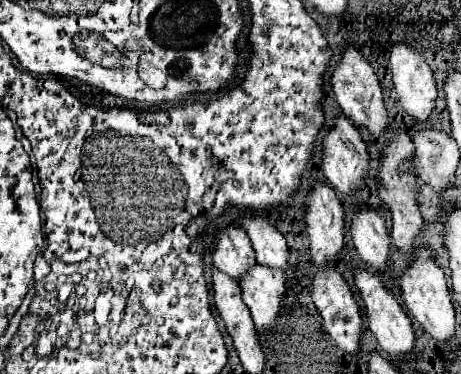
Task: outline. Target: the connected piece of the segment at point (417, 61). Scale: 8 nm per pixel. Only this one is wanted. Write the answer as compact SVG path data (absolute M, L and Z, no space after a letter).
M406 42L392 44L388 66L404 110L418 122L430 120L436 100L436 84L422 54Z

